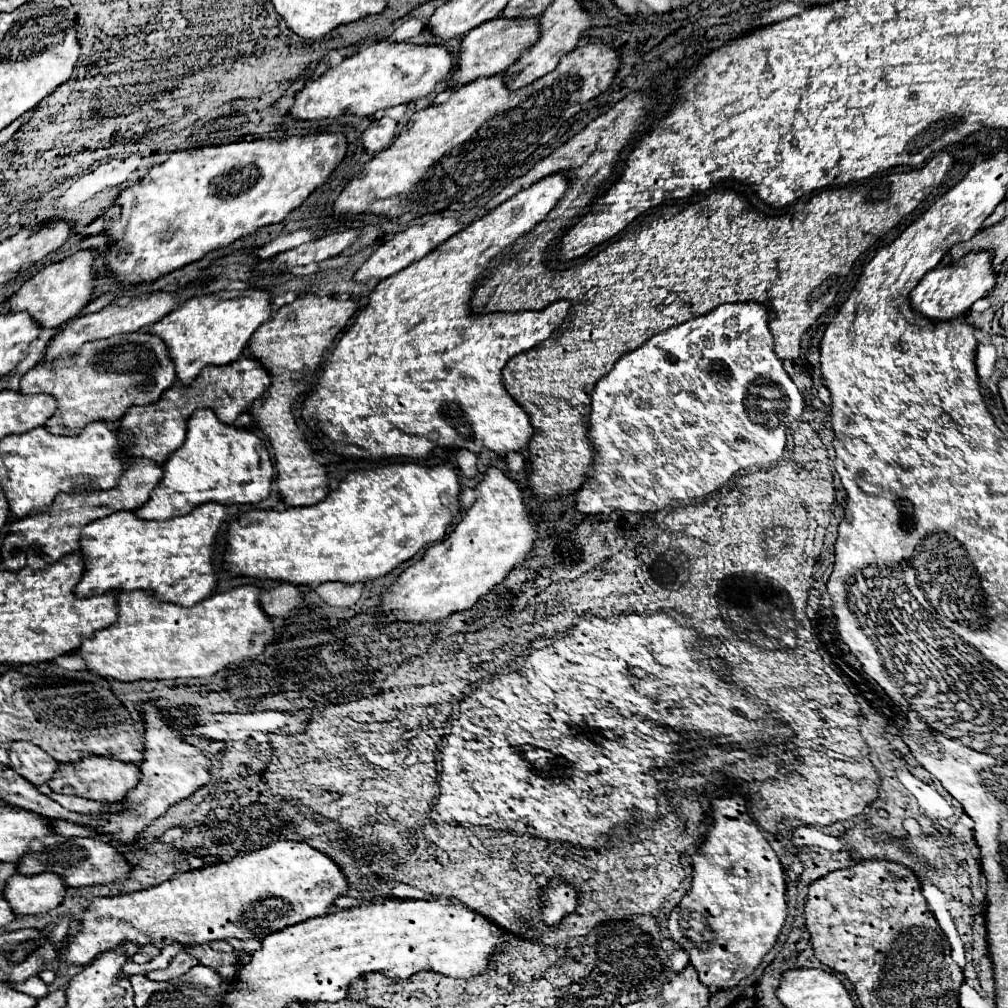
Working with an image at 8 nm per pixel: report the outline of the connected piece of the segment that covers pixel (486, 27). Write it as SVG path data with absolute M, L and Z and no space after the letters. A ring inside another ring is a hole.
M495 17L491 21L481 23L479 27L471 29L465 37L463 37L463 45L461 45L461 55L457 61L457 71L453 71L453 77L449 81L451 87L455 85L465 85L475 81L477 77L489 77L495 73L505 71L507 67L511 67L525 51L529 51L533 47L533 43L537 43L541 35L541 25L539 19L529 17L517 17L517 19L509 19L509 17Z

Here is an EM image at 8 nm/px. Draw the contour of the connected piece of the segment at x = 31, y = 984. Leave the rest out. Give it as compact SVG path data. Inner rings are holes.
M37 977L37 979L27 979L25 983L11 985L11 987L15 987L17 991L23 991L23 993L35 997L35 999L41 999L41 997L45 997L45 995L49 993L49 991L47 991L47 985L41 981L41 977Z

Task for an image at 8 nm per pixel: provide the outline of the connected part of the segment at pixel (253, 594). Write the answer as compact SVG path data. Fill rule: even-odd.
M255 585L233 587L225 593L215 593L209 599L193 605L179 607L175 603L165 603L153 597L153 591L125 591L119 595L119 619L107 629L101 629L93 639L83 639L81 647L75 651L87 661L87 669L117 681L137 681L137 679L177 679L177 677L211 677L223 665L257 657L273 641L275 629L271 617L263 611L259 603L261 589Z

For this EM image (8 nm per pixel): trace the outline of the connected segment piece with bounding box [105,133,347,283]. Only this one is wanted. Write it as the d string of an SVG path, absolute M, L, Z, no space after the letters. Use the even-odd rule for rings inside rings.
M343 133L253 139L175 151L165 163L155 165L137 185L125 189L119 195L117 203L123 211L121 221L109 223L105 227L105 233L113 239L113 245L107 253L109 271L117 277L117 281L123 283L153 281L191 261L201 259L213 249L225 247L239 237L255 233L263 225L279 223L327 181L327 177L343 161L345 153L347 137Z

